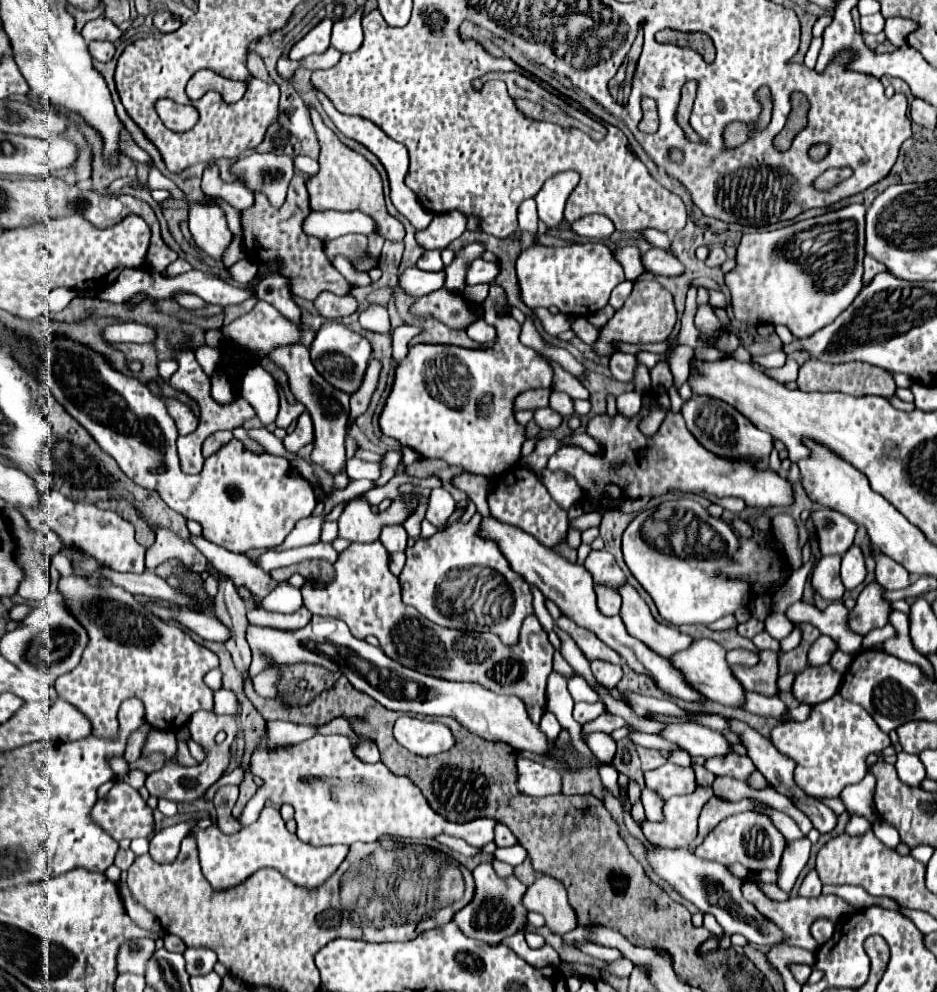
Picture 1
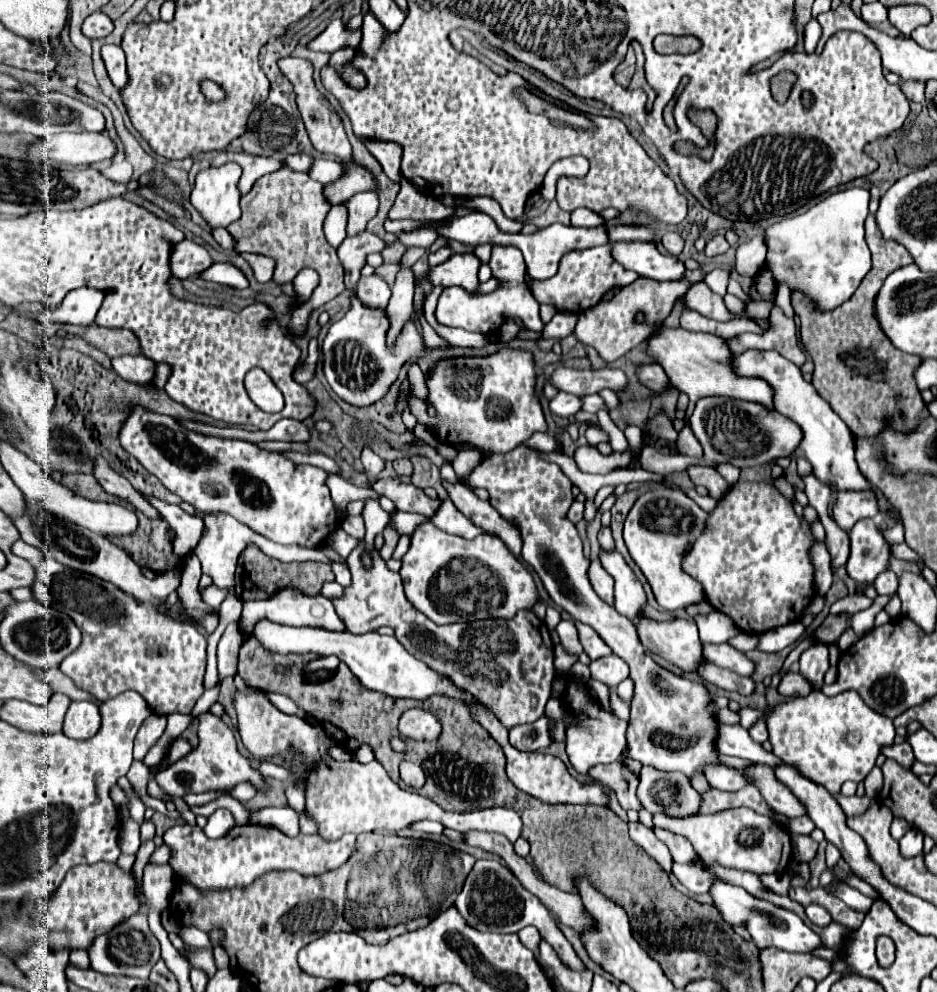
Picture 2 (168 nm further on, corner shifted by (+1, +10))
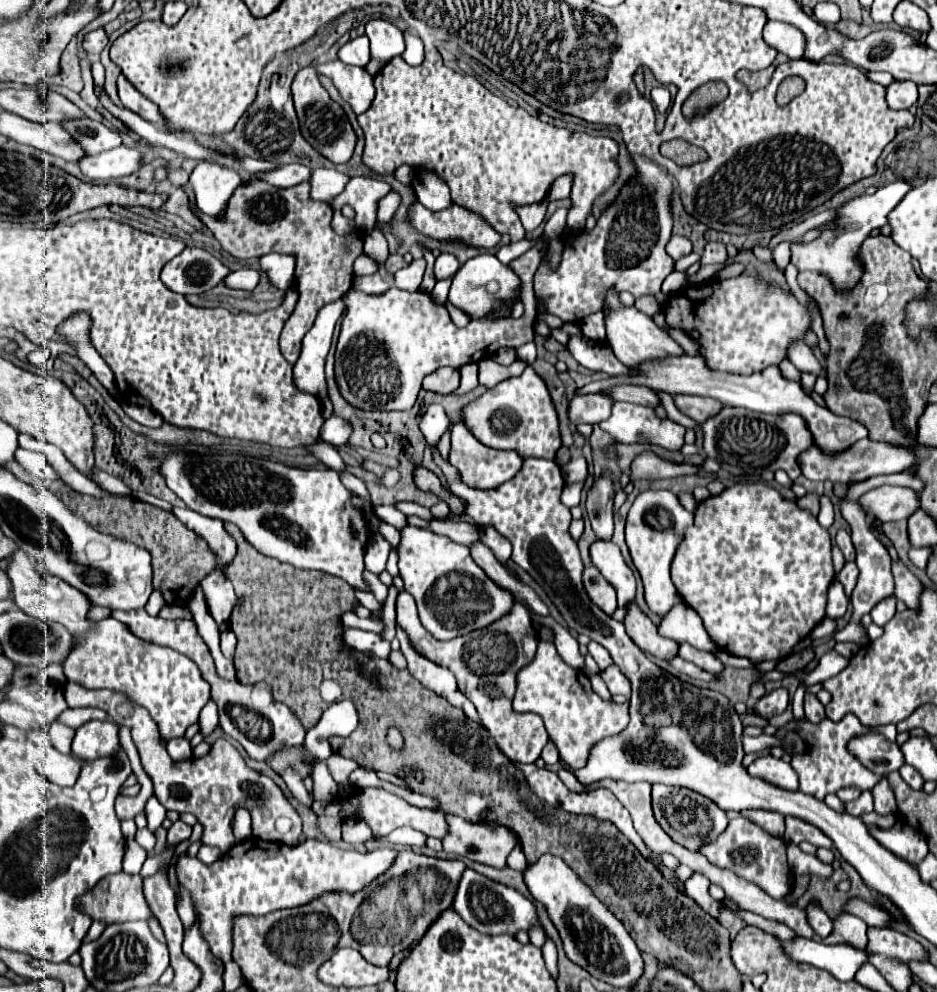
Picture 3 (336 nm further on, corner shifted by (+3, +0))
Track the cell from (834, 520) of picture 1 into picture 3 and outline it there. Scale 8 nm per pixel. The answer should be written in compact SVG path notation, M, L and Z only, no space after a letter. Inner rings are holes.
M879 486L865 492L859 500L865 516L873 516L877 522L891 522L909 518L919 508L919 494L911 488Z

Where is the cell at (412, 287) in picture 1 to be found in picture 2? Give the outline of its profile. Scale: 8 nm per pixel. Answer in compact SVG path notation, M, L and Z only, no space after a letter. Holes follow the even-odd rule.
M473 252L453 254L447 262L439 264L435 270L429 272L431 284L441 284L445 288L449 286L461 286L467 292L475 292L479 286L477 272L479 272L481 260Z

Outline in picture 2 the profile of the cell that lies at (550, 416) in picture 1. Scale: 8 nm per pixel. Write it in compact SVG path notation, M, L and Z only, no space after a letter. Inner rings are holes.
M559 392L559 394L551 400L551 404L549 404L549 408L551 408L553 414L557 414L557 416L567 416L567 418L575 416L575 414L581 410L581 406L583 406L581 398L575 396L575 394L569 394L569 392Z

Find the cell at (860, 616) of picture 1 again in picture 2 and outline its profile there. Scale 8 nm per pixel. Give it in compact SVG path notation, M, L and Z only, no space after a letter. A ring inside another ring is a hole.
M841 614L841 616L827 616L825 622L811 634L815 638L817 644L831 644L831 642L837 642L839 636L843 634L843 630L847 628L847 616Z

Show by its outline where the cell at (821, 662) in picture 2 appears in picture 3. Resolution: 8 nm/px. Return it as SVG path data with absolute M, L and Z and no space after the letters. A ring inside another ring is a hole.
M805 692L805 716L811 720L811 722L821 722L821 718L825 718L825 712L823 712L823 704L819 702L819 698L811 692Z

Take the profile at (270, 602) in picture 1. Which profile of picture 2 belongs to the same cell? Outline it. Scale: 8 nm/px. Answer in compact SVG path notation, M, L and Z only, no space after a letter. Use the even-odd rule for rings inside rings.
M209 586L209 588L205 588L205 590L201 592L201 598L203 598L203 602L209 602L213 608L219 608L219 604L221 604L229 594L233 594L233 590L227 592L227 594L223 594L223 592L219 592L219 588Z

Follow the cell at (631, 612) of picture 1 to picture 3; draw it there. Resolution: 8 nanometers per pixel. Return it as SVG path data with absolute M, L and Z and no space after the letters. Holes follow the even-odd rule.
M593 542L591 560L599 568L603 578L609 580L611 586L617 590L619 608L625 608L629 602L635 600L635 576L613 542Z

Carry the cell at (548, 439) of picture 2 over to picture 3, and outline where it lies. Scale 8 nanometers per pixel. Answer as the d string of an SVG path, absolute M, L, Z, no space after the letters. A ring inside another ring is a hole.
M461 420L455 422L453 430L451 430L451 454L449 454L449 462L461 472L461 480L473 488L495 488L501 482L507 482L509 478L513 478L513 474L517 474L517 470L521 468L521 456L515 450L495 450L495 448L487 448L483 446L467 428Z

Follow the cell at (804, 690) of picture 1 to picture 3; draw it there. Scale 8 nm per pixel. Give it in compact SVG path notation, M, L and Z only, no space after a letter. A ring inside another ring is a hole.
M777 688L769 694L765 694L757 704L755 704L755 710L761 718L771 718L775 714L781 714L789 704L789 692L787 688Z

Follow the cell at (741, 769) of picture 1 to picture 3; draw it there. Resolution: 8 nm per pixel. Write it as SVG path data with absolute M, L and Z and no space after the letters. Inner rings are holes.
M785 816L785 834L783 840L791 842L791 844L799 844L799 842L811 842L815 846L825 846L825 848L833 848L833 842L813 824L807 824L805 820L793 818L793 816Z

